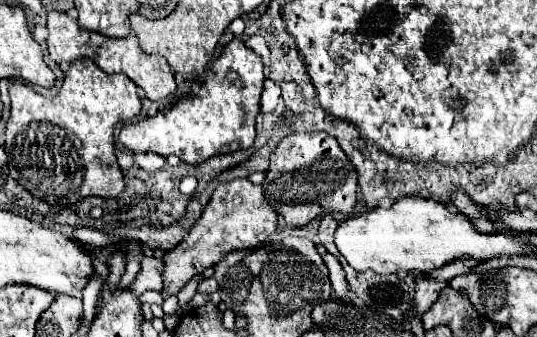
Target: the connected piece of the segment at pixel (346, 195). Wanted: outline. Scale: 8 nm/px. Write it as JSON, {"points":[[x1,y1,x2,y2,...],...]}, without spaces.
{"points":[[289,134,271,154,271,168,263,180,263,192,287,224,305,226,323,212,335,210,349,214,357,198,357,174,341,146,329,134]]}

